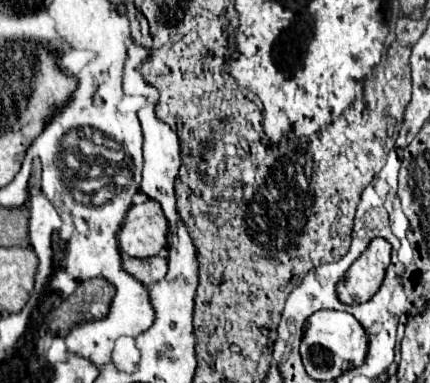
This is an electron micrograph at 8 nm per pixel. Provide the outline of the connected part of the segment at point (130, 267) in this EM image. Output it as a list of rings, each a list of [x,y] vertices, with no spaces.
[[[129,255],[123,257],[123,267],[127,273],[137,277],[141,283],[151,285],[165,277],[165,271],[169,269],[169,261],[163,255],[155,255],[153,259],[133,259]]]

